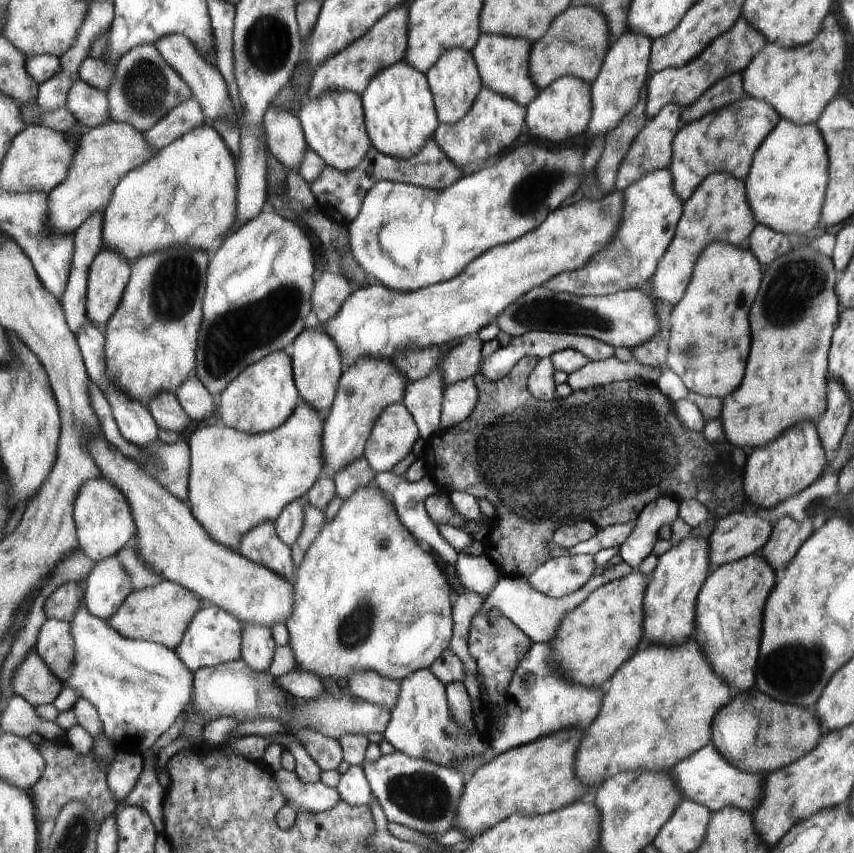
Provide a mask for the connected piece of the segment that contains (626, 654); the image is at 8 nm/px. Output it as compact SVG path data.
M638 570L610 581L560 619L551 640L551 654L559 670L577 685L605 689L620 667L643 644L644 596L649 580Z

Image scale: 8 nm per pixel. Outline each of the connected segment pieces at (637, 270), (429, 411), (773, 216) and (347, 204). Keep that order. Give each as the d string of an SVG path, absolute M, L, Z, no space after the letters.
M668 169L652 171L651 174L631 184L624 194L622 224L614 240L603 247L586 266L556 275L542 286L555 293L597 297L618 291L642 289L650 283L658 270L660 260L674 242L675 231L678 230L679 220L683 214L683 203L676 196L673 178Z
M439 366L424 379L406 384L406 392L402 402L407 405L415 423L419 427L420 436L427 440L441 431L441 400L446 386L442 381Z
M781 118L756 149L745 181L747 200L758 225L766 225L774 232L797 234L798 237L802 234L811 236L819 224L829 181L829 156L818 125L816 123L797 125Z
M433 138L428 139L423 150L411 159L391 157L372 147L368 151L367 158L354 170L340 172L325 166L320 178L310 184L312 194L316 198L316 211L331 218L344 229L348 229L349 224L354 222L359 215L363 196L381 180L441 191L460 180L460 167L448 158L447 153L439 147L439 144Z

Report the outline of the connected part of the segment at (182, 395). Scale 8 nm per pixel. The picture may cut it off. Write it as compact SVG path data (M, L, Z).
M188 377L175 392L184 412L196 422L202 422L217 412L217 398L196 377Z

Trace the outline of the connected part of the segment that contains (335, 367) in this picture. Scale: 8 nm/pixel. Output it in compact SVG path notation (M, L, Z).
M319 324L317 329L304 329L302 335L289 348L295 365L295 381L300 396L305 402L314 406L320 416L326 420L331 414L336 394L338 394L339 380L342 378L342 354L332 336L326 334L324 326Z

